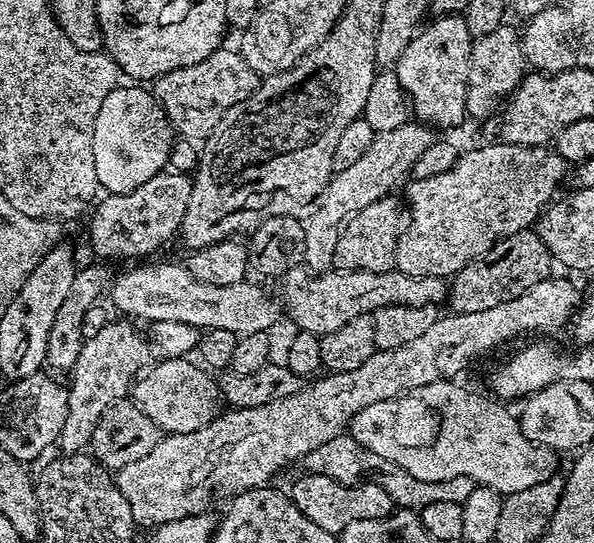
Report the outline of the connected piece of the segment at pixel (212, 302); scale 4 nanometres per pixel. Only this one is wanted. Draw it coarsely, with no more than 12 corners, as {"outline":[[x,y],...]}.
{"outline":[[182,262],[114,276],[120,316],[235,335],[281,307],[252,281],[209,285]]}

